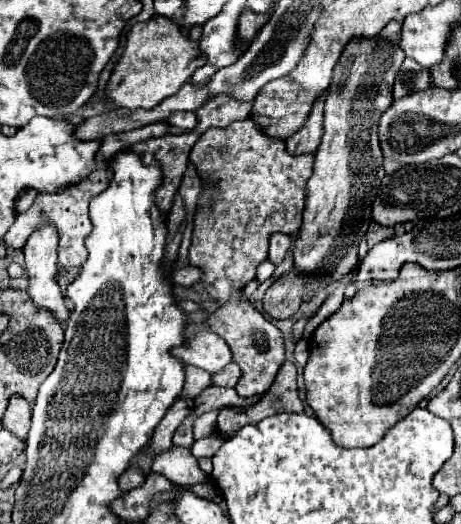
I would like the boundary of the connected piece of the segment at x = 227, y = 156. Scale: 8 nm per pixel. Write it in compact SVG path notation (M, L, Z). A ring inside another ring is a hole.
M243 119L227 127L207 129L191 149L189 161L197 167L197 175L203 181L203 191L197 199L197 209L193 215L189 263L205 271L205 289L213 301L221 303L221 307L209 317L209 325L219 337L225 339L225 343L231 347L233 361L241 367L241 379L235 387L237 393L241 397L263 395L285 361L285 341L283 333L265 321L265 317L251 305L247 297L241 297L241 287L255 277L257 265L267 259L267 245L273 233L295 235L301 229L307 181L313 175L315 155L291 155L285 147L285 141L261 133L251 119Z

